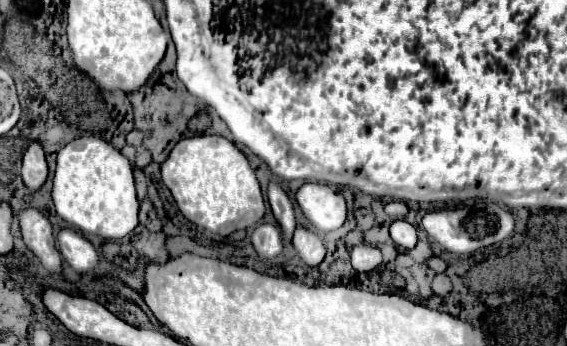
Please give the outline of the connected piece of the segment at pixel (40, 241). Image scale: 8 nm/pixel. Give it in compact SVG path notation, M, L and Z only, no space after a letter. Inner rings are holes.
M35 208L23 210L19 214L19 220L25 246L37 256L45 270L49 270L51 274L61 274L61 254L53 238L51 222Z

